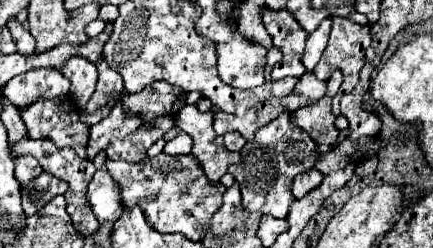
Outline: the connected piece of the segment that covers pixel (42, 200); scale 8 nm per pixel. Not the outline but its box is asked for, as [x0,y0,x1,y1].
[22,172,68,216]

